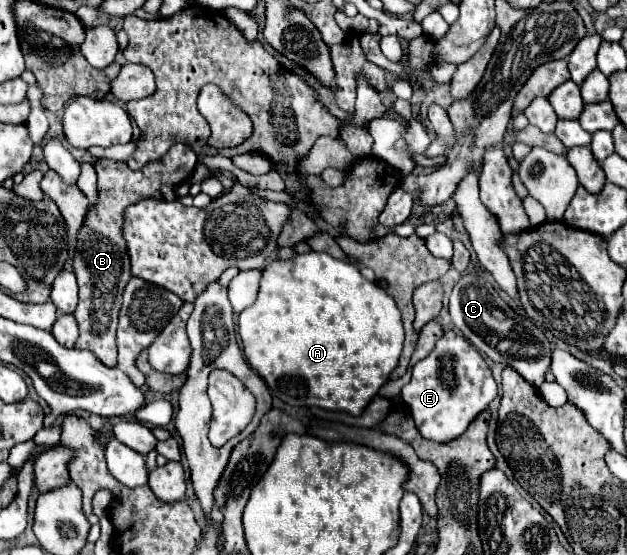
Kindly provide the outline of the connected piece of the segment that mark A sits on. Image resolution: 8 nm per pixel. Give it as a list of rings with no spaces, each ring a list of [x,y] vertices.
[[[307,252],[307,254],[297,254],[293,260],[287,262],[271,262],[265,266],[263,270],[263,278],[259,284],[259,294],[257,300],[251,308],[247,308],[241,316],[239,316],[239,334],[243,340],[243,352],[245,358],[249,362],[251,368],[255,368],[261,378],[267,382],[269,390],[273,392],[273,396],[281,398],[287,404],[295,404],[295,406],[319,406],[325,410],[341,410],[341,412],[349,412],[353,416],[359,416],[365,406],[377,396],[379,388],[389,380],[389,374],[395,370],[399,356],[401,356],[401,348],[403,348],[403,326],[401,326],[401,314],[397,310],[397,304],[393,302],[393,298],[389,298],[389,294],[385,290],[381,290],[377,284],[365,280],[359,270],[343,260],[335,260],[333,256],[325,254],[325,252]]]

